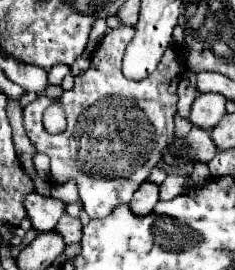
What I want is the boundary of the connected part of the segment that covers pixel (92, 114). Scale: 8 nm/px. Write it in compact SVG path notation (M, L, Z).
M119 26L109 30L91 56L91 66L75 76L75 86L57 98L65 110L67 128L59 134L49 134L43 126L43 114L55 104L55 98L37 96L35 102L25 106L25 130L37 152L51 158L51 182L61 184L73 178L79 186L83 210L91 218L105 218L117 204L131 200L135 190L149 178L151 168L161 162L167 144L175 138L177 114L177 86L185 76L185 62L181 48L171 40L161 66L145 80L129 80L121 72L121 58L125 44L133 38L135 26Z

